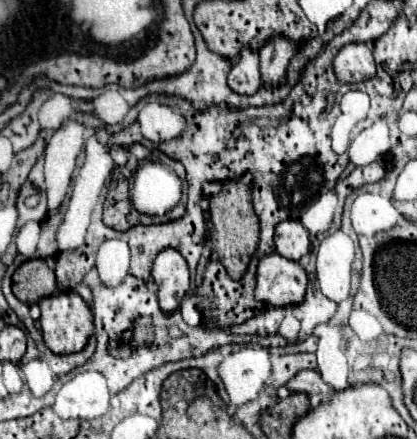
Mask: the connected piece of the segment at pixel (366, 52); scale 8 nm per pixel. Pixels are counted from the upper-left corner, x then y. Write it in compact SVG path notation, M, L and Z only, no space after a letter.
M351 43L345 45L335 61L335 75L341 83L361 83L375 75L375 61L373 51L365 43Z

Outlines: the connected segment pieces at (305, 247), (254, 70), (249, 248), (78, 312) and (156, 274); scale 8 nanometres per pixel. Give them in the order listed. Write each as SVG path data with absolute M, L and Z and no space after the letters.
M281 221L275 229L277 253L291 261L301 261L309 253L309 231L299 221Z
M251 49L241 51L241 59L237 61L237 65L233 65L227 83L239 95L253 95L259 91L263 83L261 83L261 73L259 73L257 51L251 51Z
M225 181L221 193L211 197L209 215L211 215L211 223L213 223L213 229L211 229L213 251L217 253L219 261L223 263L223 267L227 269L231 279L239 281L245 275L247 265L259 245L259 219L253 213L251 187L241 181Z
M59 291L51 297L45 297L41 303L41 333L45 339L45 345L55 353L55 355L69 355L69 353L79 353L91 333L93 333L93 311L91 307L73 291Z
M173 249L161 251L153 261L151 277L159 287L157 297L161 311L175 313L189 291L189 269L183 255Z

